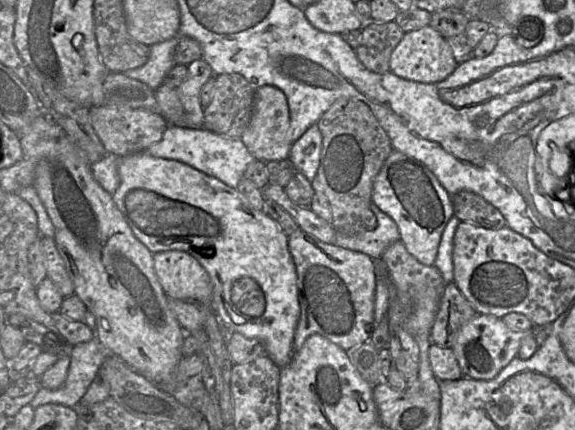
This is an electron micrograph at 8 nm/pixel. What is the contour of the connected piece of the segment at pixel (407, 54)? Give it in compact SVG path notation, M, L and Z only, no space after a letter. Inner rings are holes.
M427 25L404 33L390 55L389 71L403 79L421 83L437 83L452 74L457 65L446 39Z

